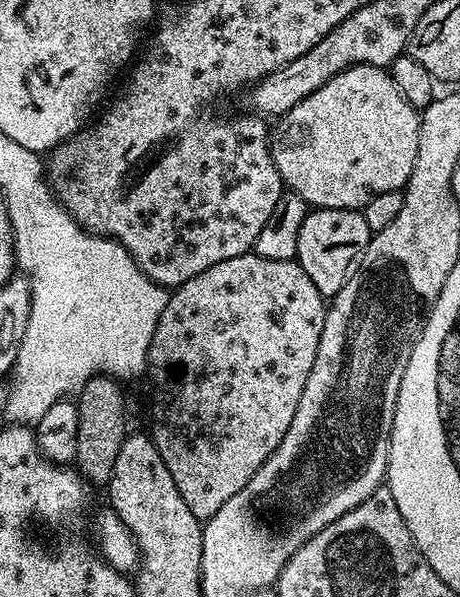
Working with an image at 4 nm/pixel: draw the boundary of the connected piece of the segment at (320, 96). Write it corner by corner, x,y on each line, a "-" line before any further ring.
352,66
343,72
339,72
334,78
327,80
327,84
323,84
323,88
311,92
311,96
299,100
299,104
295,104
295,108
291,108
286,114
280,115
276,119
276,122
277,127
275,125
272,127
269,144
269,151
273,157
275,168
279,172
282,183
292,193
297,194
306,204
313,208
323,210
330,210
331,208
361,210
371,199
379,196
379,192
391,192
392,190
404,188
411,176
411,168
415,168
415,156
419,152
419,124
421,123
421,115
418,107
410,104
403,96
403,92
399,92
392,73
388,69
379,66

